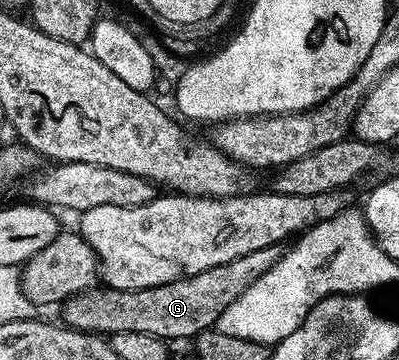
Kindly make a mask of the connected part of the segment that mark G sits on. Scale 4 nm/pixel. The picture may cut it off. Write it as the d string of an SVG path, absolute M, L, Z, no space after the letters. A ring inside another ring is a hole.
M281 244L263 246L263 250L251 250L251 254L243 254L243 258L231 258L231 262L223 262L223 266L203 270L194 276L180 276L175 282L167 282L163 286L151 286L143 290L119 290L108 286L94 286L65 301L64 327L72 328L74 332L104 334L106 337L122 332L123 334L151 334L163 342L192 341L199 333L214 327L219 314L223 314L223 310L227 310L227 306L231 306L231 302L235 302L239 294L243 294L255 282L259 282L259 278L263 278L263 274L267 274L267 270L271 270L271 266L279 262L282 251Z

